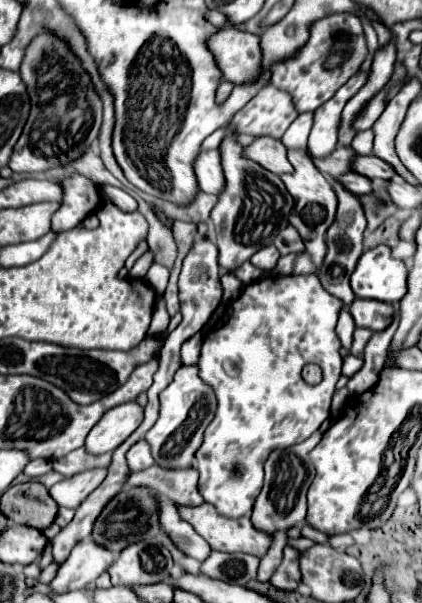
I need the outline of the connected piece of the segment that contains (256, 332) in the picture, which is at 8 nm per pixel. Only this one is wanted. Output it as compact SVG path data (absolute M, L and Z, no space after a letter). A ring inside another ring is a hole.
M315 274L309 276L263 276L247 284L239 298L233 300L223 318L207 332L203 342L199 368L201 378L217 394L217 414L205 430L205 440L195 454L195 466L201 472L199 492L227 518L249 516L255 498L263 484L263 464L277 448L289 448L307 440L329 418L335 384L341 376L343 358L339 354L341 342L335 334L337 316L345 304L331 296ZM305 364L319 364L323 382L309 386L301 378Z

